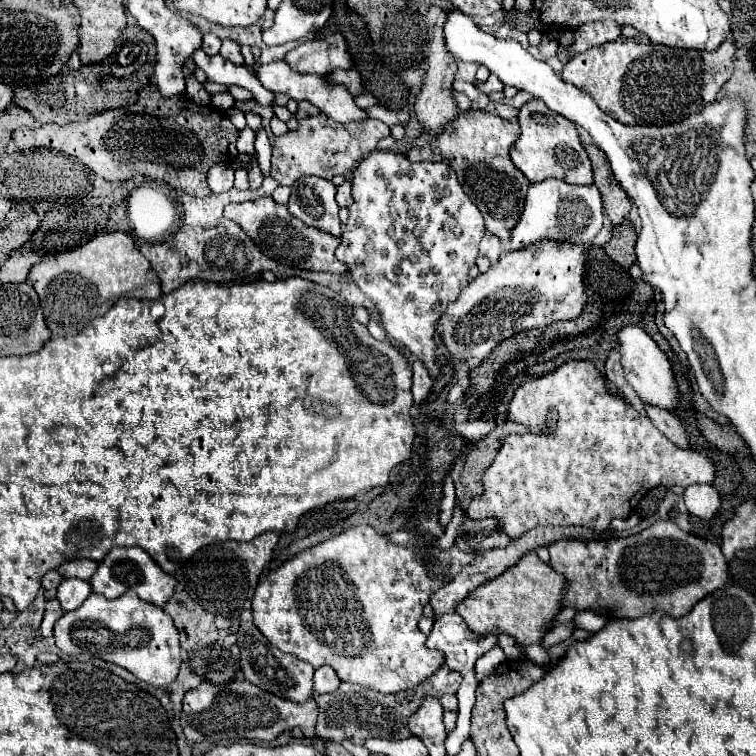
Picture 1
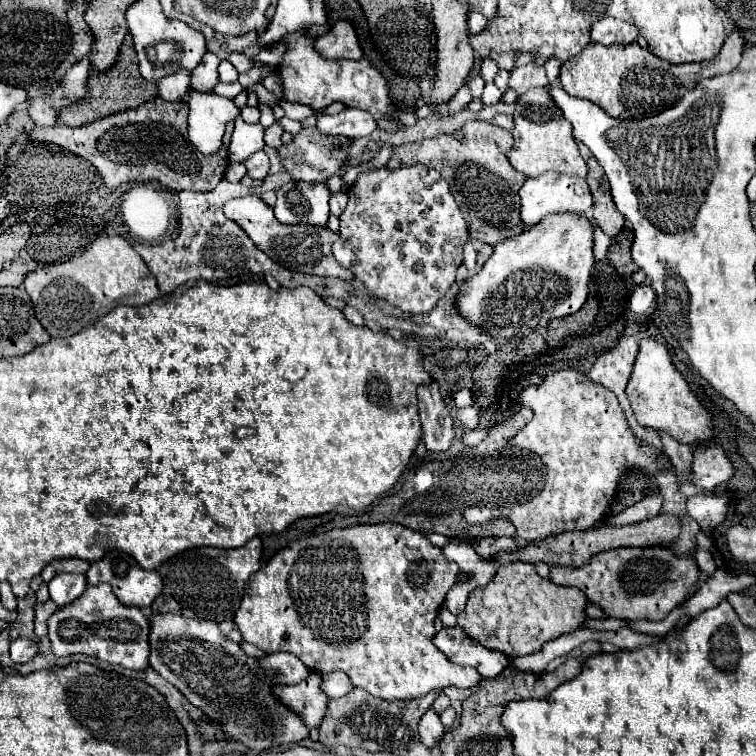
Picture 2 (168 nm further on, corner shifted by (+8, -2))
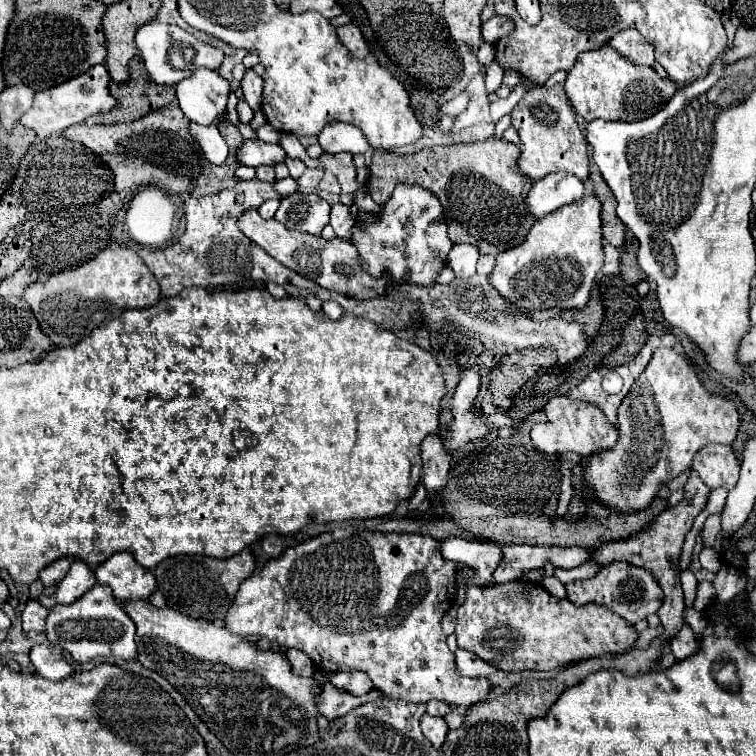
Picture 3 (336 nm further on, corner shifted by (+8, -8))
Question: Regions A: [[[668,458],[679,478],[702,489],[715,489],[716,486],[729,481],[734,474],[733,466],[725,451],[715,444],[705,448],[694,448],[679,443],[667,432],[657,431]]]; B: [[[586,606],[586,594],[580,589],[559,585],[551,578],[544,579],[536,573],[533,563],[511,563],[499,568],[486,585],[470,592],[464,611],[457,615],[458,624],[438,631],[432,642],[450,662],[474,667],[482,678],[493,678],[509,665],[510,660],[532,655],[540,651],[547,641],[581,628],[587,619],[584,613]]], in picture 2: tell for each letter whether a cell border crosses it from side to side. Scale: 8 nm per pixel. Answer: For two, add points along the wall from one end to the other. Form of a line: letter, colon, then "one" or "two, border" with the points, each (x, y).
A: two, border (694, 448), (690, 464), (686, 480)
B: two, border (457, 625), (483, 646), (499, 650), (510, 659)

